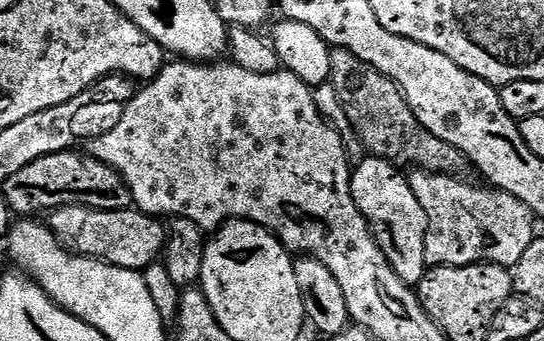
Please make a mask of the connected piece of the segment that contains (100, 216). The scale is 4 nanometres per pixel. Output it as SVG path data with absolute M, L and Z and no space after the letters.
M60 207L58 211L48 212L47 225L70 251L132 271L144 272L146 267L158 262L167 242L166 224L136 209L92 211L89 207Z

